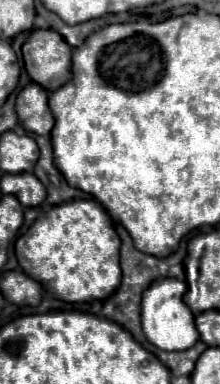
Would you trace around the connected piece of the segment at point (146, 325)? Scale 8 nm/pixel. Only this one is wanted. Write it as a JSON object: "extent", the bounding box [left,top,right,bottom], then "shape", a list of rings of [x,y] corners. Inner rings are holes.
{"extent":[140,278,198,352],"shape":[[[160,278],[146,288],[142,294],[142,304],[140,304],[140,320],[142,320],[142,330],[146,338],[158,346],[160,350],[174,352],[174,350],[188,350],[198,342],[198,330],[194,324],[194,316],[190,308],[184,304],[184,292],[186,292],[186,282],[184,280],[172,280],[172,278]]]}

